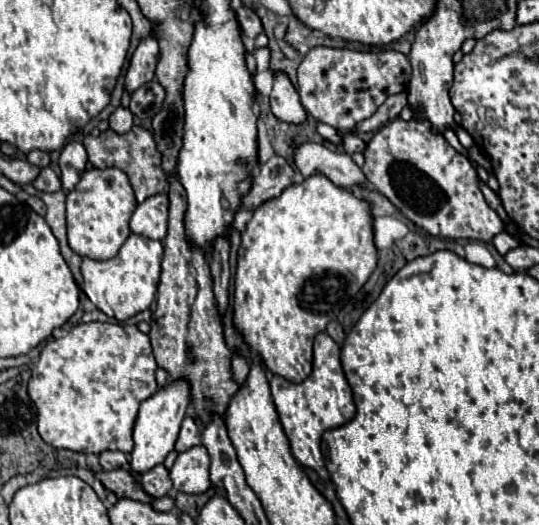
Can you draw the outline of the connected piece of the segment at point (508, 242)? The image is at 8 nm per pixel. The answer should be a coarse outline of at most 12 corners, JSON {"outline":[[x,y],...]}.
{"outline":[[509,233],[495,235],[493,245],[499,255],[523,245]]}

